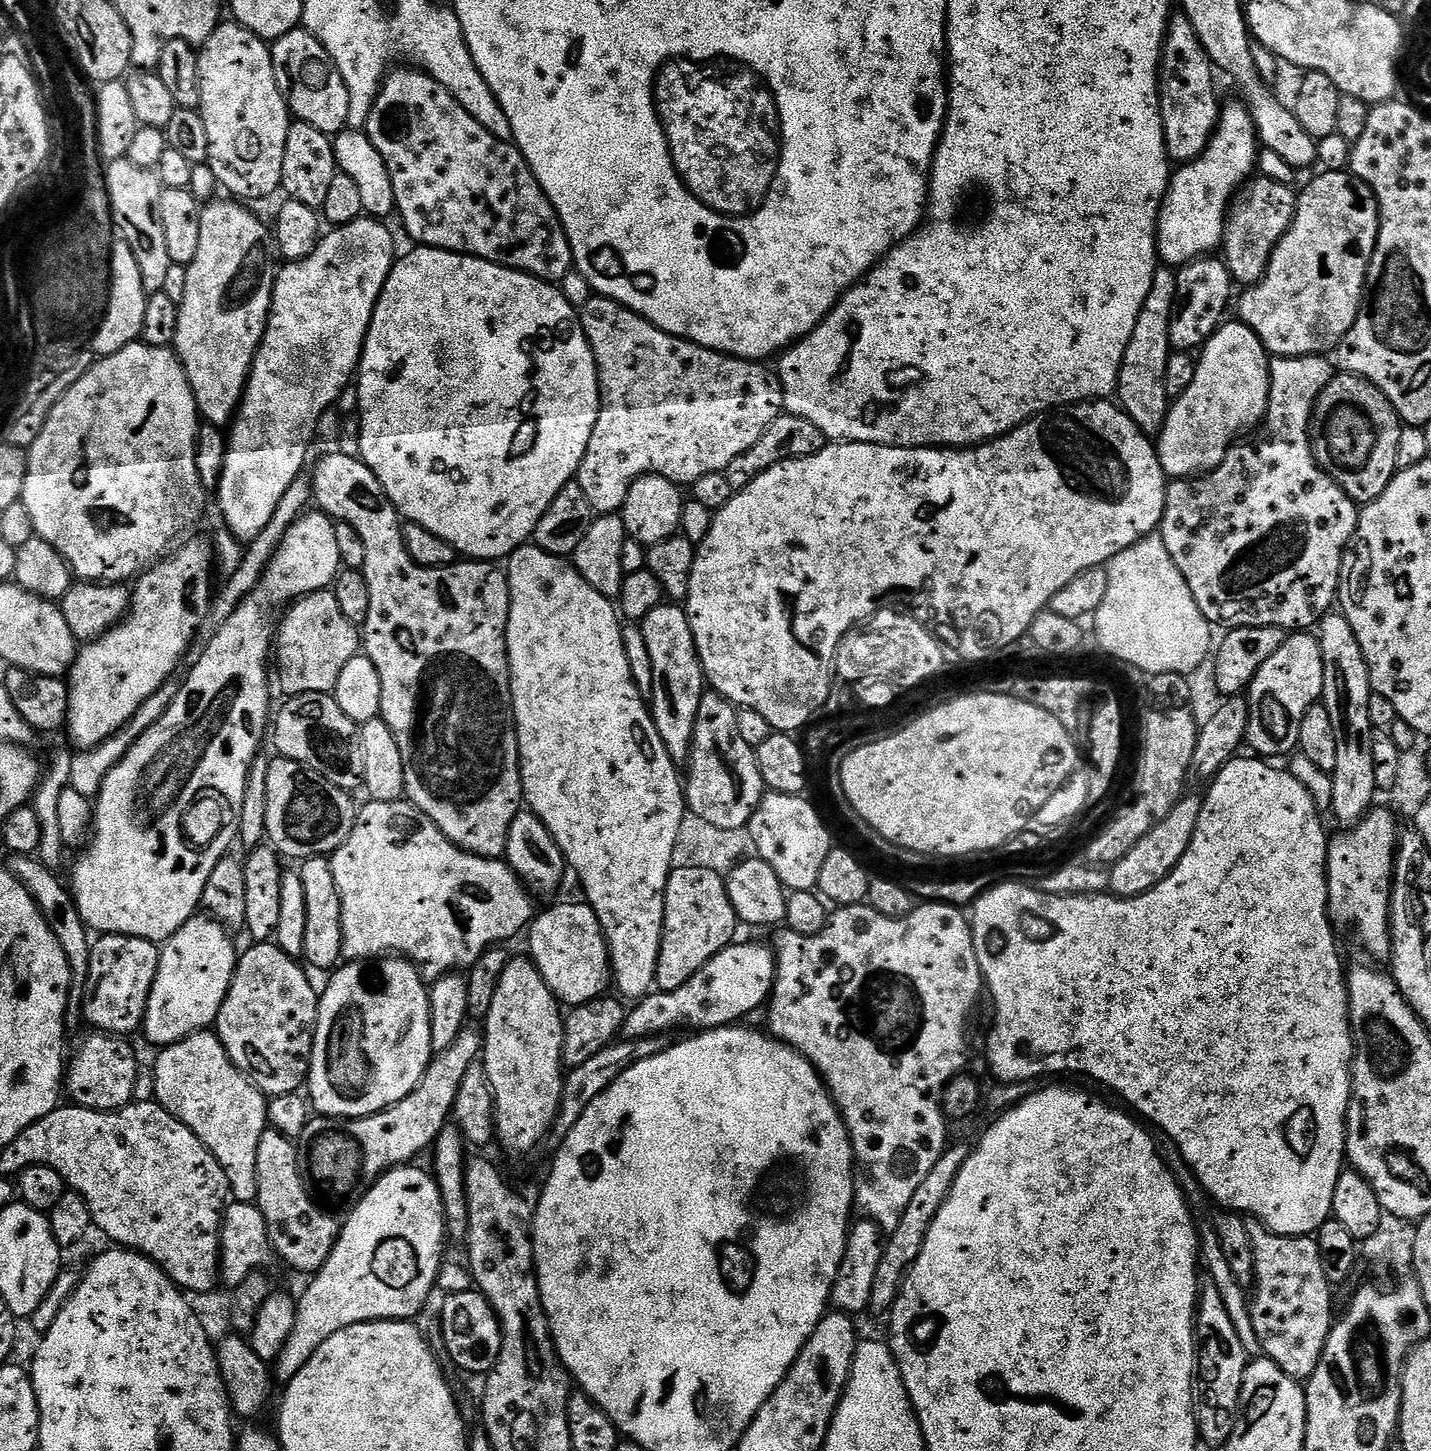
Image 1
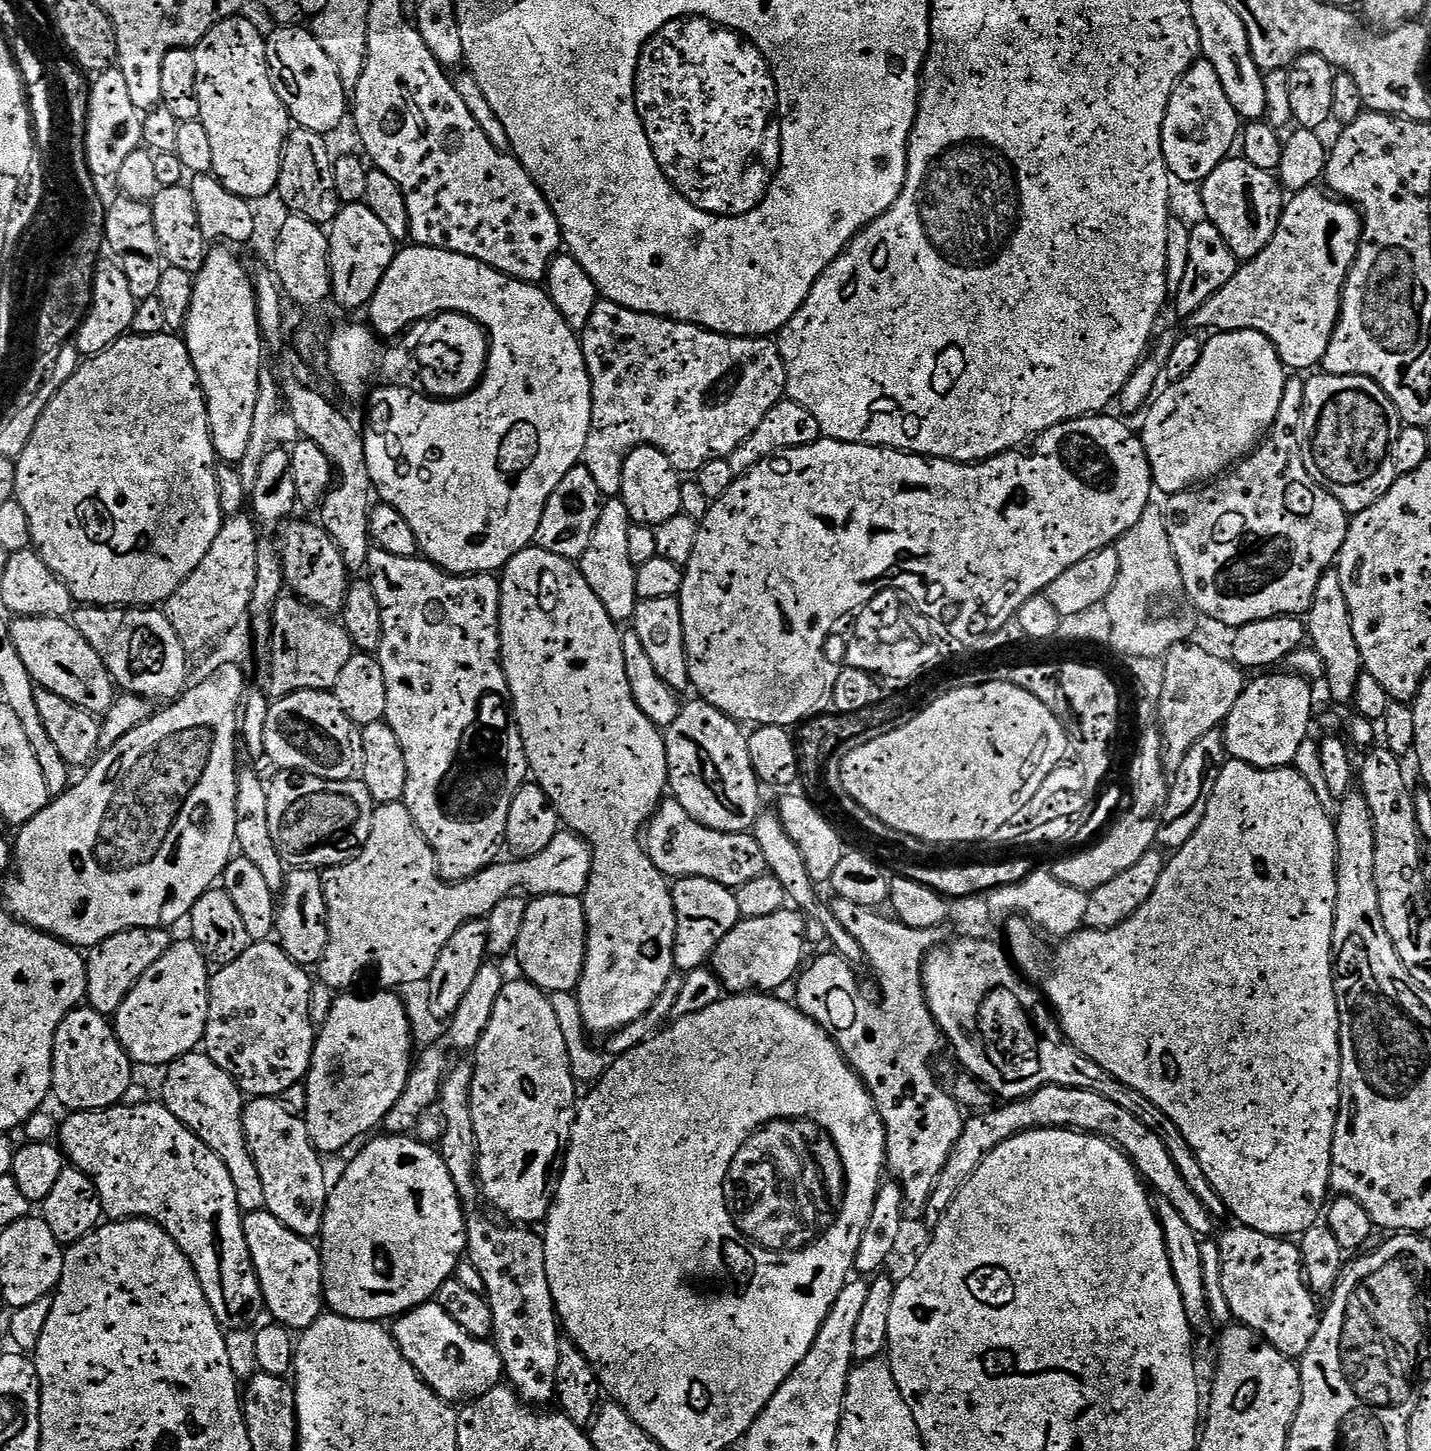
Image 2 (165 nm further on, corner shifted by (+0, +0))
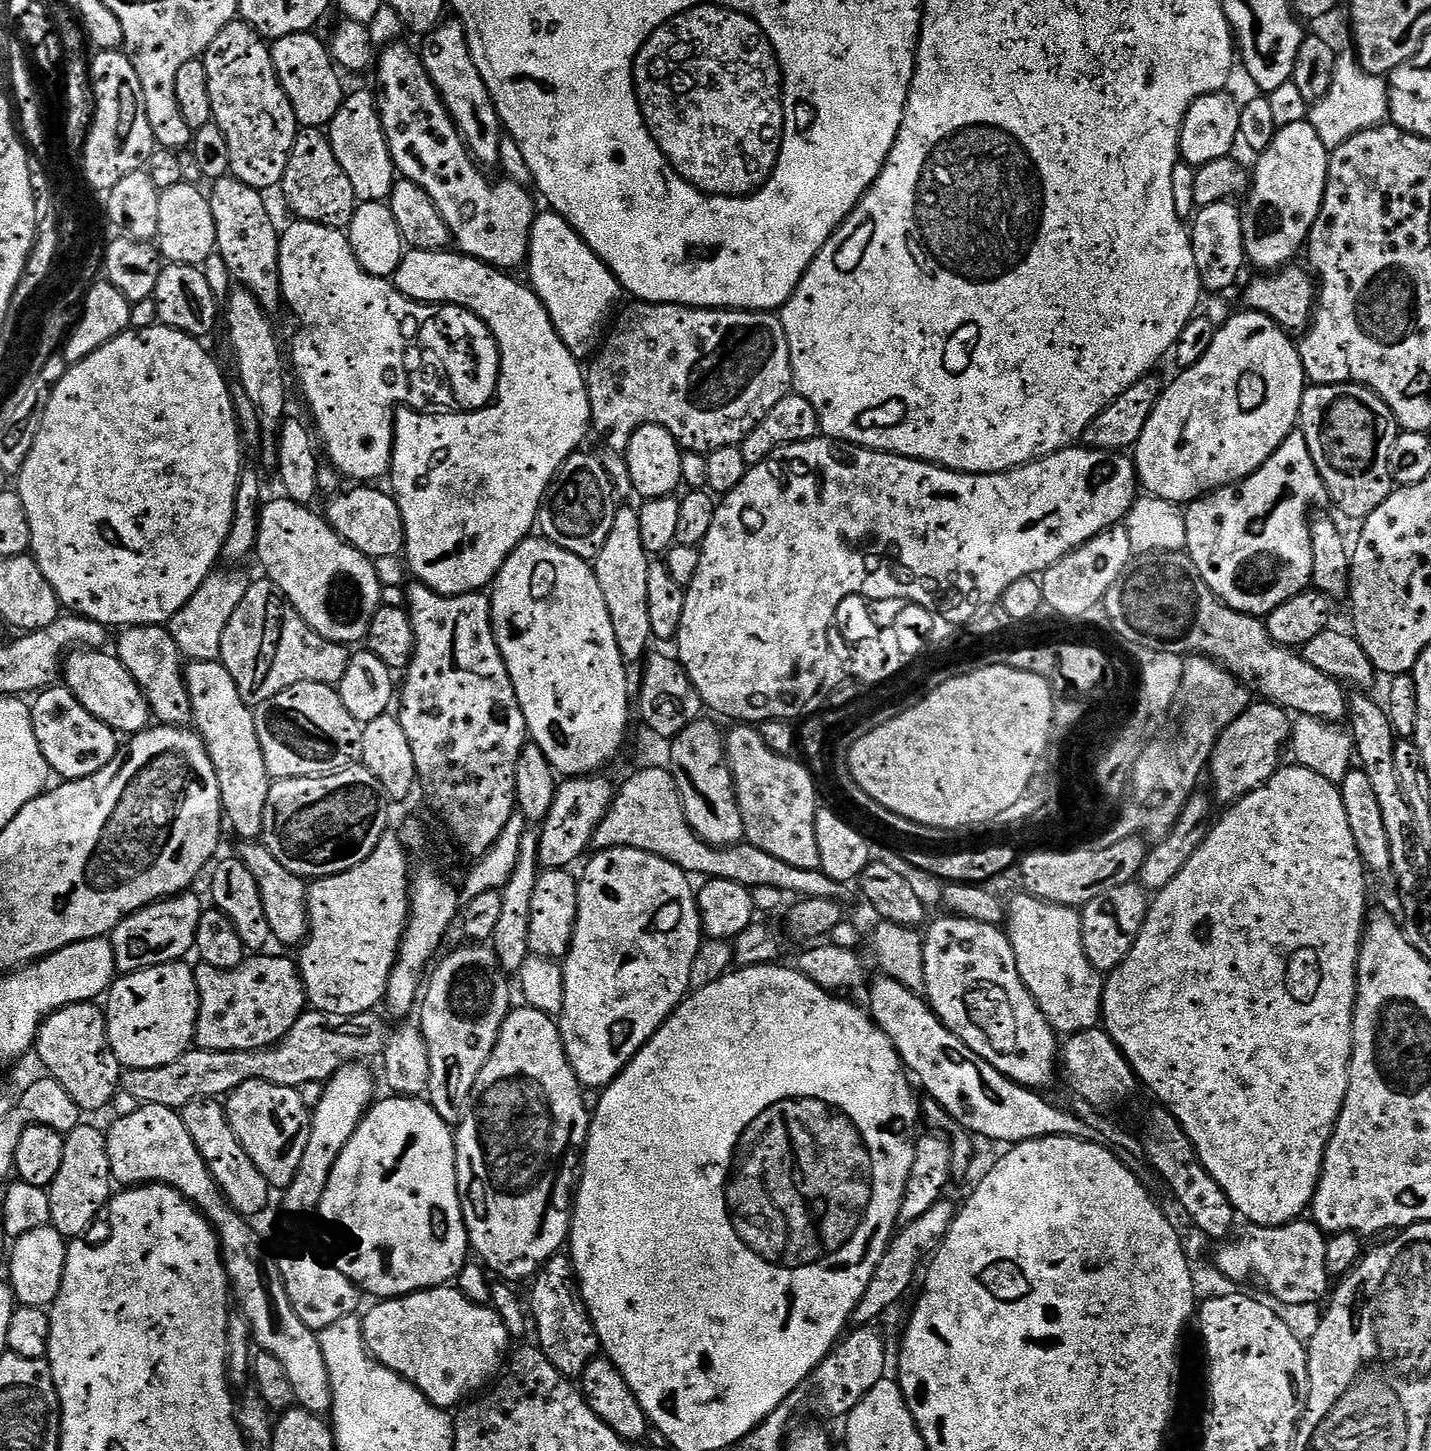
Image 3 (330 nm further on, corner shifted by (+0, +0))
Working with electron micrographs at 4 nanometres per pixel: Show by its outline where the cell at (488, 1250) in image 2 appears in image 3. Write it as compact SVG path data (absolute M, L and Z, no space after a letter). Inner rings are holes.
M483 943L461 946L443 959L431 969L429 982L427 979L418 1008L418 1023L430 1054L426 1099L449 1126L456 1126L464 1117L474 1082L498 1042L502 1022L506 1022L514 1007L514 988L508 985L510 976L504 971L500 959Z

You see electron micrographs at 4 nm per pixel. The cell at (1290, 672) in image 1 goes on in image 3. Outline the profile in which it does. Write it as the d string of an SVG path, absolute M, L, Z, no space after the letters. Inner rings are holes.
M1271 702L1259 703L1249 704L1235 722L1226 726L1213 748L1210 761L1211 791L1224 806L1231 806L1255 788L1261 788L1275 774L1282 764L1280 751L1283 748L1285 751L1292 735L1293 721L1285 709Z

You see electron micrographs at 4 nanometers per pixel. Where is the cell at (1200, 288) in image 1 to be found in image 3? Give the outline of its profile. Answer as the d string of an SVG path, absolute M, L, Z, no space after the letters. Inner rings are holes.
M1219 200L1210 206L1200 208L1190 220L1194 262L1198 262L1200 286L1205 293L1224 292L1227 288L1234 287L1240 271L1246 268L1244 217L1241 209L1236 209L1234 205L1235 203Z

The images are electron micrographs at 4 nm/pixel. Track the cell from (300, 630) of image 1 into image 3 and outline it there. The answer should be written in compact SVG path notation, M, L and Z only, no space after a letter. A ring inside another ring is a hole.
M260 578L260 581L249 583L245 597L234 610L233 617L222 634L219 663L230 670L230 678L238 686L238 694L242 694L242 702L255 706L274 698L274 694L282 694L290 686L298 686L302 682L318 682L319 684L339 685L342 674L346 674L346 666L350 652L345 645L335 644L322 638L298 614L298 610L282 594L282 590L274 581Z

